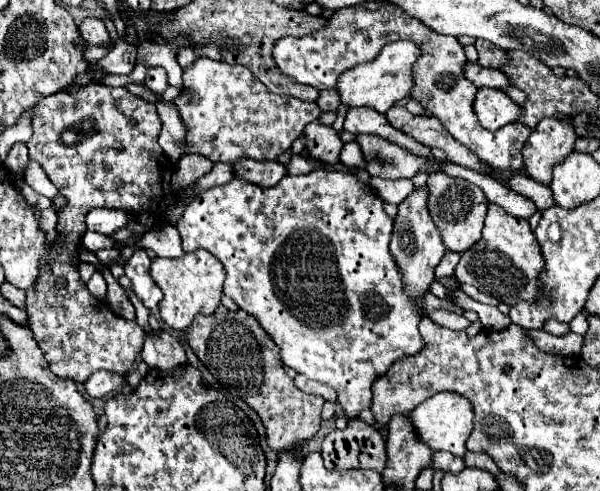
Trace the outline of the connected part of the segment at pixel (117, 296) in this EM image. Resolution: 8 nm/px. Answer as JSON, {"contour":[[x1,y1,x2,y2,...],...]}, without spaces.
{"contour":[[98,268,98,270,104,274,104,278,106,278,106,282,108,282,106,302,108,302,108,306,112,308,112,312,118,314,118,316,122,316,122,318,126,318,126,320,134,320,134,308,132,308,132,304,124,298,124,290,118,286,118,282,116,282,114,276,110,274,110,270,108,270,108,268]]}

